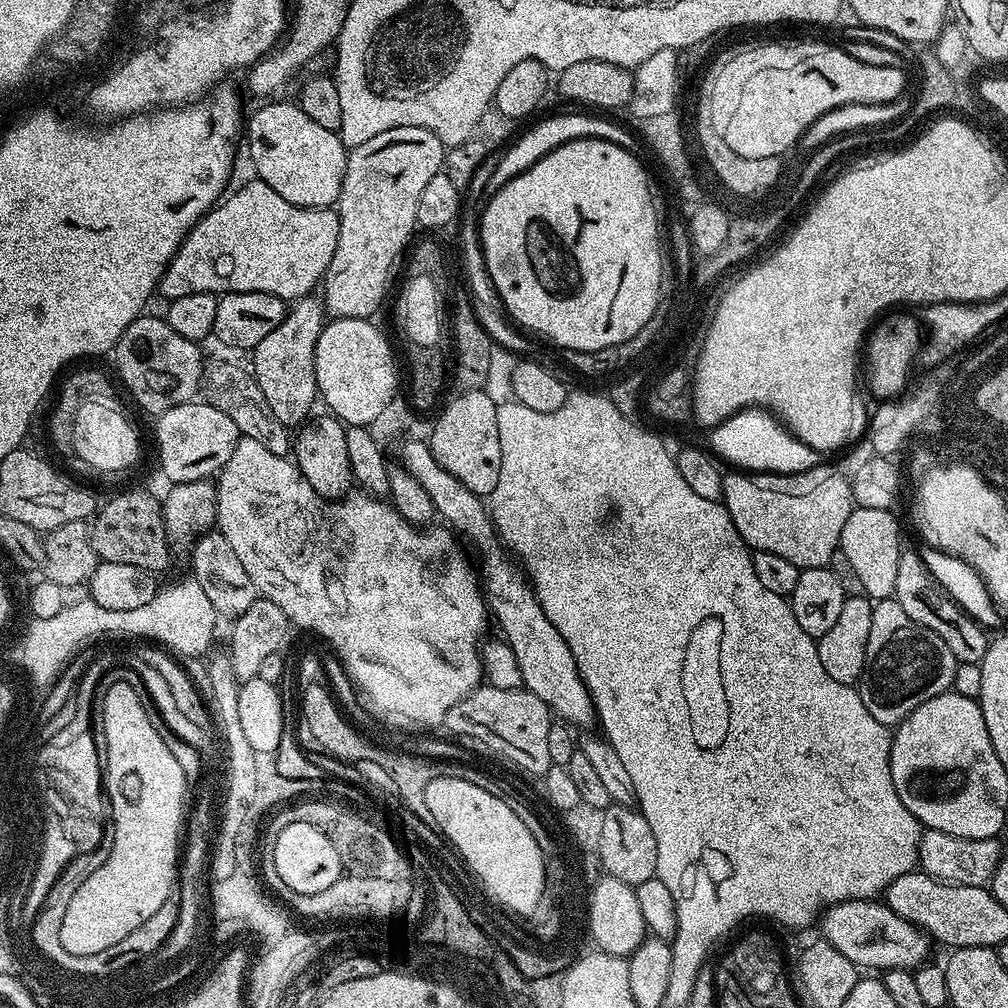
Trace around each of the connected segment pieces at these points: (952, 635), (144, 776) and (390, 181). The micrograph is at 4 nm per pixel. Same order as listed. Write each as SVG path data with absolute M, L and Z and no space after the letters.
M901 551L898 574L894 577L894 599L900 603L902 610L906 610L906 614L910 614L910 618L914 618L914 622L934 630L934 634L938 634L938 638L950 646L950 654L954 654L959 663L979 664L983 660L990 643L989 633L936 583L930 570L923 564L919 551Z
M116 684L116 688L112 688L112 692L108 692L108 704L104 704L104 720L108 724L108 737L102 746L102 783L103 791L106 793L107 803L110 805L110 818L112 814L112 823L110 829L113 832L113 849L108 852L106 862L95 870L94 874L86 880L77 892L74 898L70 899L69 906L72 907L72 949L69 951L74 956L98 954L102 950L114 946L114 942L122 942L122 938L126 938L126 934L130 934L130 930L134 930L138 926L142 926L142 922L146 922L146 918L150 918L150 914L158 911L158 906L162 906L162 902L166 902L173 895L174 885L178 880L178 857L182 852L182 829L186 824L186 804L184 808L184 795L189 795L190 785L183 772L178 766L177 759L170 754L169 747L162 742L162 737L157 730L154 730L145 710L142 708L136 692L132 692L132 688L128 688L124 684Z
M407 124L394 126L394 130L382 130L382 134L362 142L362 146L348 152L338 201L338 246L322 281L322 303L329 317L345 316L359 320L375 317L375 312L379 310L380 303L388 292L392 271L395 270L412 231L417 231L418 198L422 198L422 190L426 190L430 178L434 178L443 169L445 151L446 145L430 130L417 124Z

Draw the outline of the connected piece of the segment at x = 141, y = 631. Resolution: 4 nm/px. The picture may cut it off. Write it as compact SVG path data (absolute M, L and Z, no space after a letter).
M185 576L170 586L163 585L157 589L155 598L143 606L138 606L138 612L140 620L136 620L136 624L140 624L140 628L136 628L135 639L156 643L175 655L188 658L207 650L212 642L216 620L218 621L218 614L214 606L211 606L210 598L191 576Z

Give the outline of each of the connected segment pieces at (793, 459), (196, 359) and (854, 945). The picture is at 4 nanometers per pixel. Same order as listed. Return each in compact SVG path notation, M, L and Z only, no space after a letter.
M746 408L740 412L736 412L730 418L711 429L708 436L710 436L711 447L709 446L709 449L711 453L723 463L728 462L730 464L728 465L729 467L738 469L739 471L769 472L772 475L788 475L790 473L805 472L808 469L815 468L822 462L821 453L814 451L810 447L806 447L801 440L793 436L767 409Z
M142 314L124 333L114 349L116 372L130 395L140 408L151 414L159 414L174 406L193 403L201 391L206 361L200 353L201 345L195 340L175 333L164 318L159 315Z
M876 898L847 900L825 907L818 920L818 928L819 924L819 935L822 939L834 946L838 954L850 958L850 962L854 962L860 970L880 968L881 973L899 968L915 970L929 959L929 937L898 914L894 914L894 910L890 910L887 903Z

